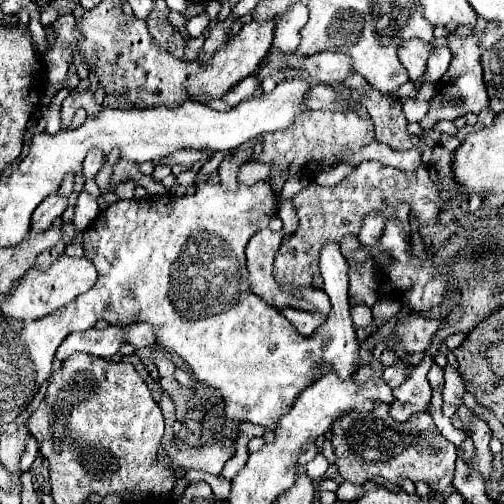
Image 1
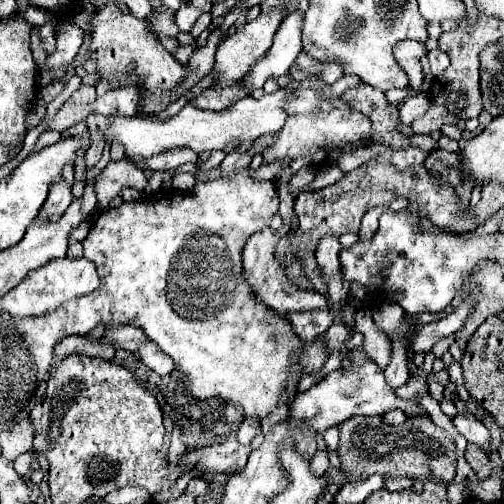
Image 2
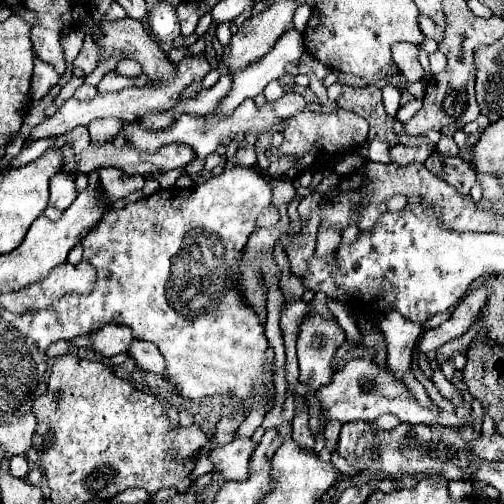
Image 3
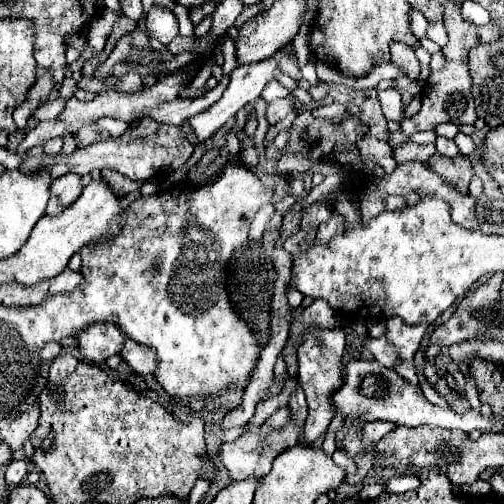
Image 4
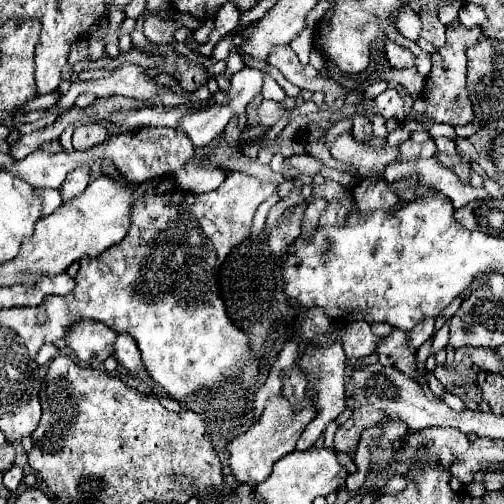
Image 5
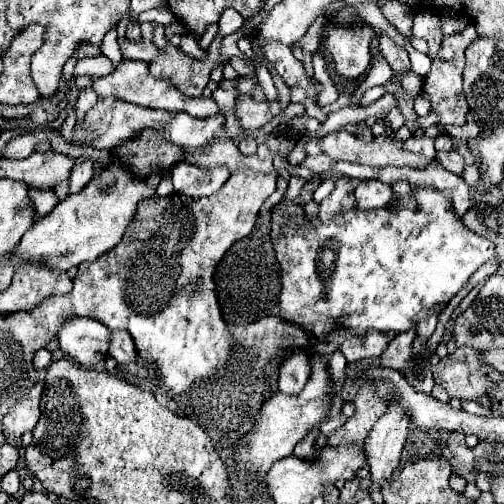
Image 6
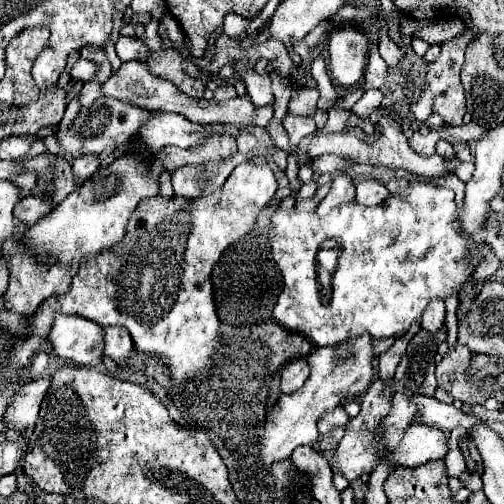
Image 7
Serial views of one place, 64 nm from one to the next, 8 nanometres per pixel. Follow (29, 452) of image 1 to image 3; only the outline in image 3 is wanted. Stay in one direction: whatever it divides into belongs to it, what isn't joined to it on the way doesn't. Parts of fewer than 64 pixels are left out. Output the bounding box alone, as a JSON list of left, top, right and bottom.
[10,456,28,478]

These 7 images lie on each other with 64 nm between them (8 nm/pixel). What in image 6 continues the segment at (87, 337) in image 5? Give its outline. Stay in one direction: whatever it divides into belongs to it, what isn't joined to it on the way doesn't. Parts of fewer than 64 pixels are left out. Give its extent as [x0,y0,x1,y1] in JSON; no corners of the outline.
[58,318,110,368]

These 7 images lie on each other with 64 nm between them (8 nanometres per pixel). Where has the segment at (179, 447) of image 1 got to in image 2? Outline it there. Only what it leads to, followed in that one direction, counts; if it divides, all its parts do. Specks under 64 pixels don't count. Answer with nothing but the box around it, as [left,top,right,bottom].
[182,438,250,474]

